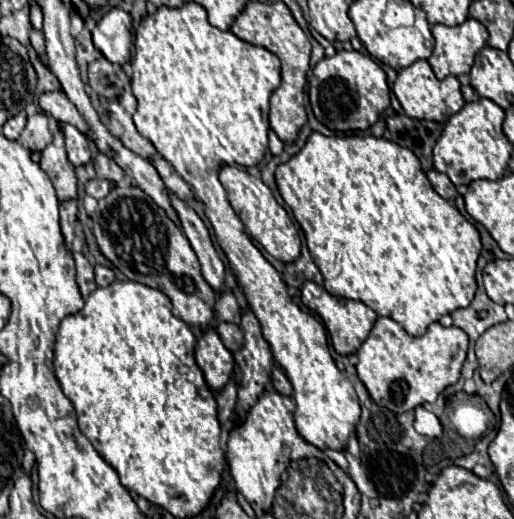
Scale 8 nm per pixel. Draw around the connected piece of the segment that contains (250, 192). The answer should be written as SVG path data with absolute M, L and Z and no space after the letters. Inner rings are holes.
M222 167L220 171L220 183L224 185L228 193L228 201L232 209L238 213L242 223L246 225L246 231L250 233L252 239L256 239L272 257L290 263L298 259L300 255L300 235L288 217L286 209L276 203L272 191L262 183L262 179L252 177L248 171L238 169L238 167Z

